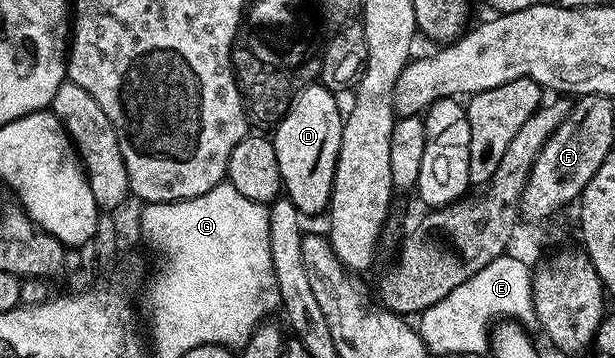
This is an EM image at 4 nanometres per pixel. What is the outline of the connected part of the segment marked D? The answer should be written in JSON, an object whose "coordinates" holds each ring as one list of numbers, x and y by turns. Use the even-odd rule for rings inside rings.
{"coordinates":[[307,83,302,88,299,94,296,92,290,98,287,114,274,126,273,140,277,151,277,163,281,167,282,192,299,208,300,214,308,215,307,213,319,213,322,209,324,212,331,204,333,175,337,167,345,117,341,109,339,113,339,105,335,102,336,94,332,90,326,89,321,83]]}

